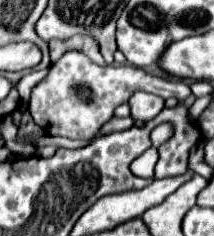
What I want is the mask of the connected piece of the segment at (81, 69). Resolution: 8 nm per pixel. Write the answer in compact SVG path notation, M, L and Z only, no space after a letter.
M68 50L60 60L50 64L46 78L32 88L30 114L34 122L50 136L90 140L98 134L100 126L112 118L114 110L124 104L132 96L132 92L138 90L148 90L150 94L162 96L164 100L174 97L184 101L192 94L190 86L182 80L152 76L142 68L130 64L98 66L80 50Z

